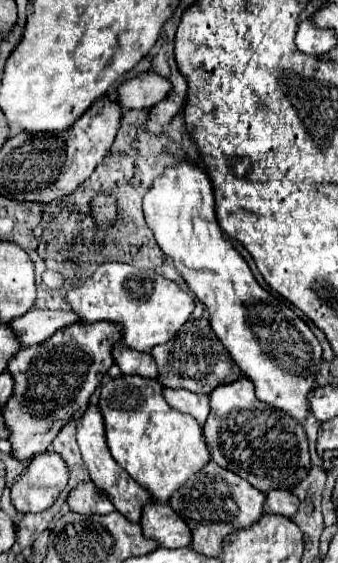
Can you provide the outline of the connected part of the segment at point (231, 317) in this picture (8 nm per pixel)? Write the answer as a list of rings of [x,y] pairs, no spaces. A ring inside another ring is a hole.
[[[190,160],[168,166],[154,178],[144,196],[144,216],[164,256],[210,312],[216,336],[252,380],[258,400],[282,408],[298,422],[304,422],[316,364],[322,360],[320,342],[286,302],[256,282],[244,258],[228,242],[216,220],[214,190],[208,174]]]

